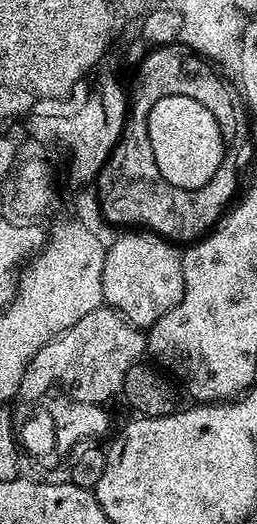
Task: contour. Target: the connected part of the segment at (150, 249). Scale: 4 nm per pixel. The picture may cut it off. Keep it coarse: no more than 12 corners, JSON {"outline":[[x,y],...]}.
{"outline":[[150,230],[105,248],[103,304],[147,330],[181,302],[183,258]]}

